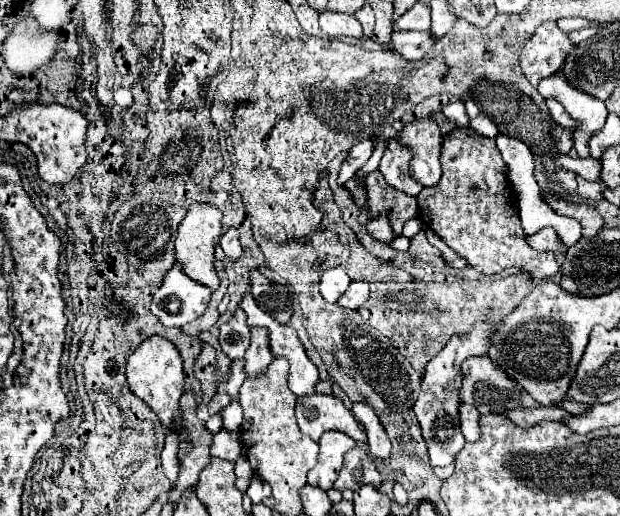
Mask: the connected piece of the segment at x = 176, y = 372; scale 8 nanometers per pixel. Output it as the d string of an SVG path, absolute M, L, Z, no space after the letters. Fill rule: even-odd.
M148 337L134 349L126 363L126 379L136 397L140 397L154 413L160 417L164 427L174 427L182 431L182 415L178 411L178 399L182 395L184 373L182 373L182 357L180 351L164 337Z

